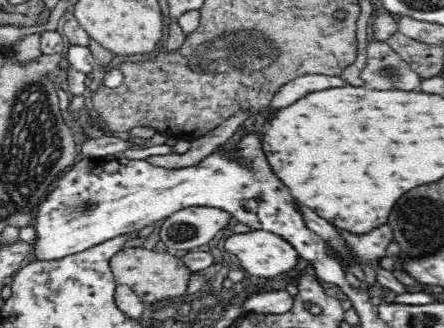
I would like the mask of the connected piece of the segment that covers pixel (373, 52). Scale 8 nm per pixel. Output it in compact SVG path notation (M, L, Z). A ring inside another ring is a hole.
M386 42L366 45L361 81L375 91L419 91L424 79Z

